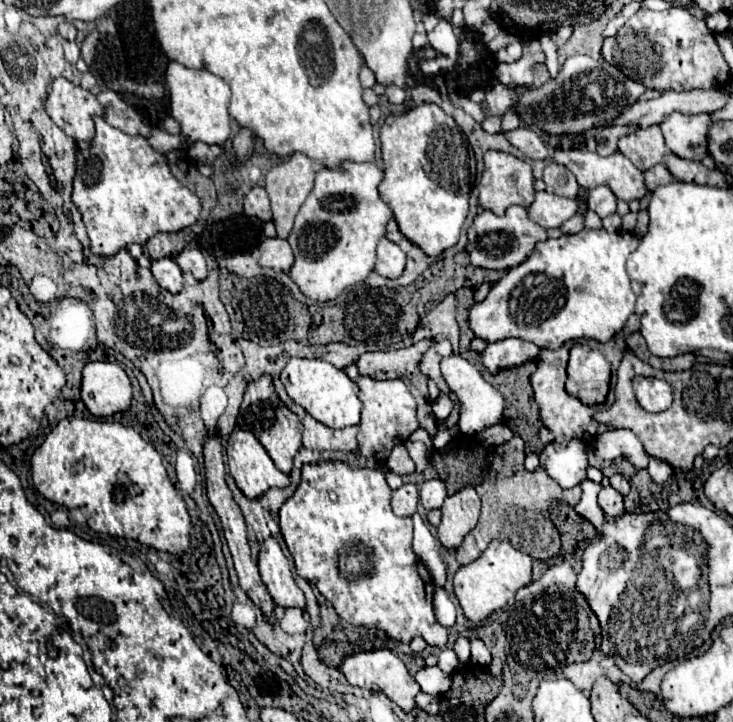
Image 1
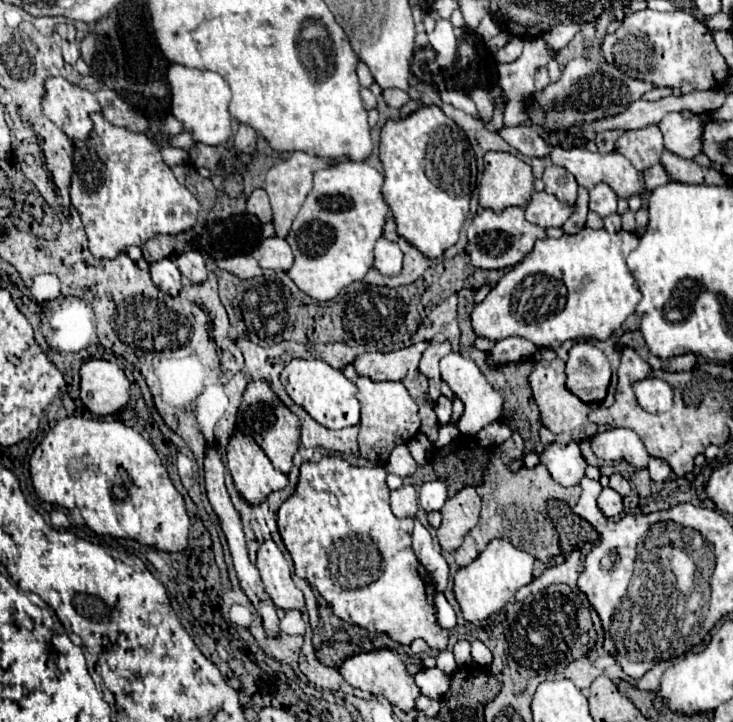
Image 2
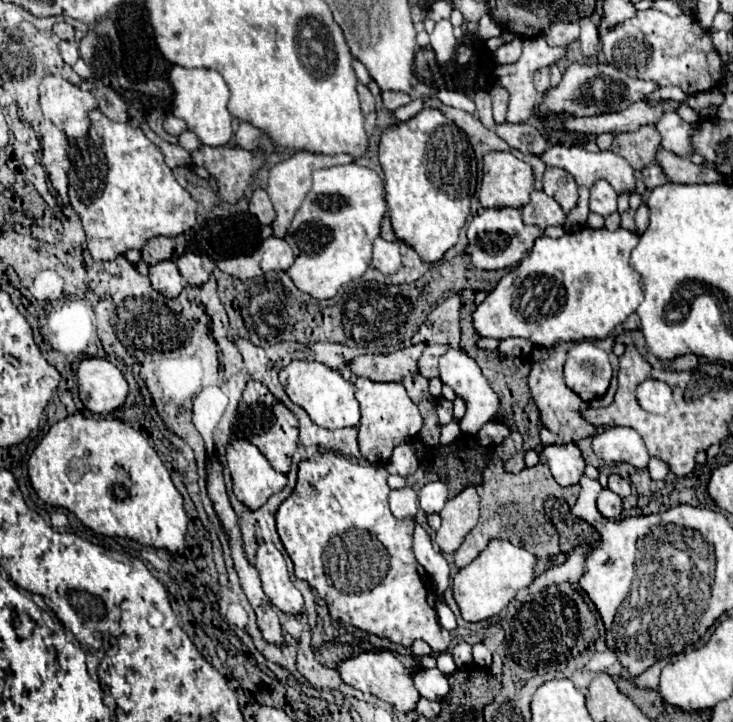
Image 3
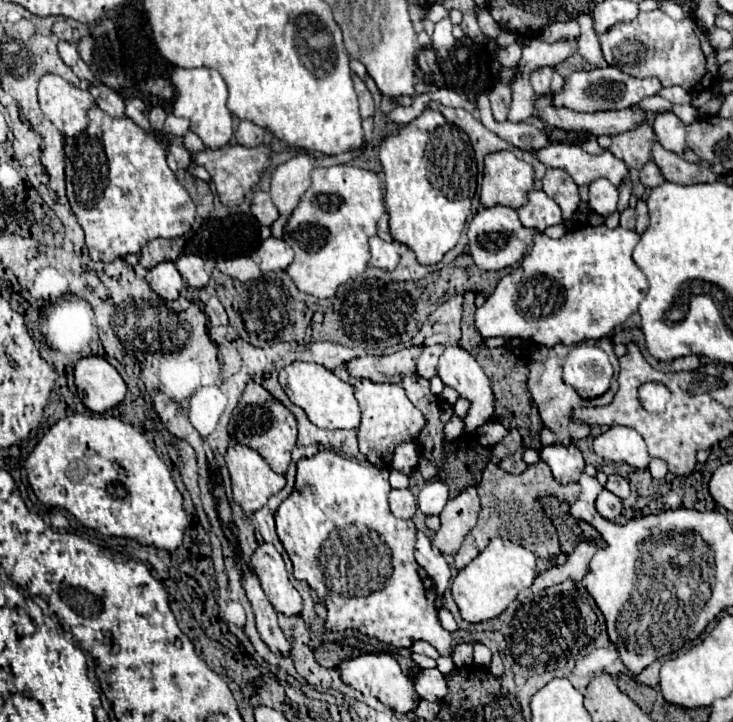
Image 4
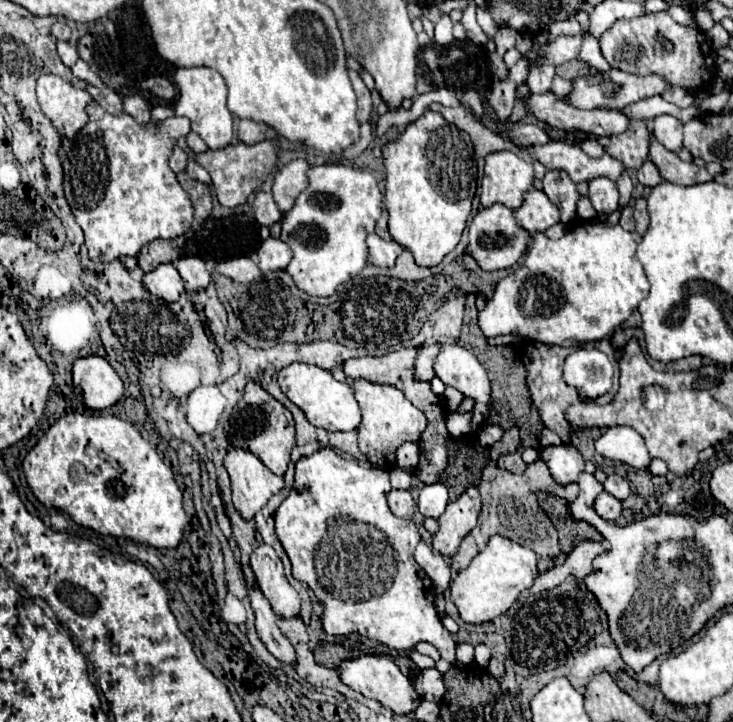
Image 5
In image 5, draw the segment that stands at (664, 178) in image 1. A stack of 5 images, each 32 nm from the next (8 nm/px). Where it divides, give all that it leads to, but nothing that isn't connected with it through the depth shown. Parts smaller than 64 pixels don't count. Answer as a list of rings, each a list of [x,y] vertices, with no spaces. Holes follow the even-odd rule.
[[[650,160],[638,170],[638,180],[640,180],[640,184],[650,186],[650,188],[654,188],[654,186],[660,184],[660,182],[664,182],[664,178],[662,178],[660,172],[658,172],[658,168],[656,168]]]

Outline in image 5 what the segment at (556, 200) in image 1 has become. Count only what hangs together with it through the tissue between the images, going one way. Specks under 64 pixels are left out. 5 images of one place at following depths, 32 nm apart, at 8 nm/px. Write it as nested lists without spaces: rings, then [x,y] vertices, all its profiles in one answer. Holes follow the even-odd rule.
[[[530,190],[526,194],[526,202],[514,210],[518,224],[530,234],[544,232],[546,228],[560,222],[560,210],[548,200],[542,190]]]

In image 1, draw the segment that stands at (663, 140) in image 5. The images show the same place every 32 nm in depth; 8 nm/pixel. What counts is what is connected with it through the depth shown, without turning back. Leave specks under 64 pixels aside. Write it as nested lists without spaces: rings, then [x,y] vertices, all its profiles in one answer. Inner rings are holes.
[[[672,112],[662,124],[662,134],[668,150],[686,160],[702,160],[708,156],[708,128],[712,118],[708,114],[686,116]]]

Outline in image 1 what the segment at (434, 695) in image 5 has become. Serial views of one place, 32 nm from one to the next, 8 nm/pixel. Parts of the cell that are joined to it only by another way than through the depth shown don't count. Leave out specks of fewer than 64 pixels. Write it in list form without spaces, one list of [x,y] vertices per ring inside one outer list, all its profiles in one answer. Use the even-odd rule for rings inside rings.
[[[424,666],[422,670],[416,672],[416,682],[420,684],[420,688],[426,692],[426,694],[432,694],[432,696],[442,696],[450,684],[452,684],[452,676],[442,672],[438,666],[434,668],[428,668]]]

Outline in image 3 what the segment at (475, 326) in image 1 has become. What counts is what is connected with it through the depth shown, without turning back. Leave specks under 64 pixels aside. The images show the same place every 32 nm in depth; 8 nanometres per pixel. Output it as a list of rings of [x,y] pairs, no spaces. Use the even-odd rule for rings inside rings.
[[[584,226],[582,230],[572,234],[568,232],[558,240],[548,236],[538,238],[532,252],[522,260],[522,264],[510,270],[486,296],[486,300],[476,306],[472,314],[474,330],[478,332],[478,336],[488,336],[496,340],[520,336],[544,348],[552,348],[558,342],[606,338],[618,324],[622,324],[632,312],[636,312],[640,300],[644,298],[640,274],[628,264],[630,252],[636,248],[636,244],[638,234],[624,228],[608,232],[606,228],[592,230]]]

